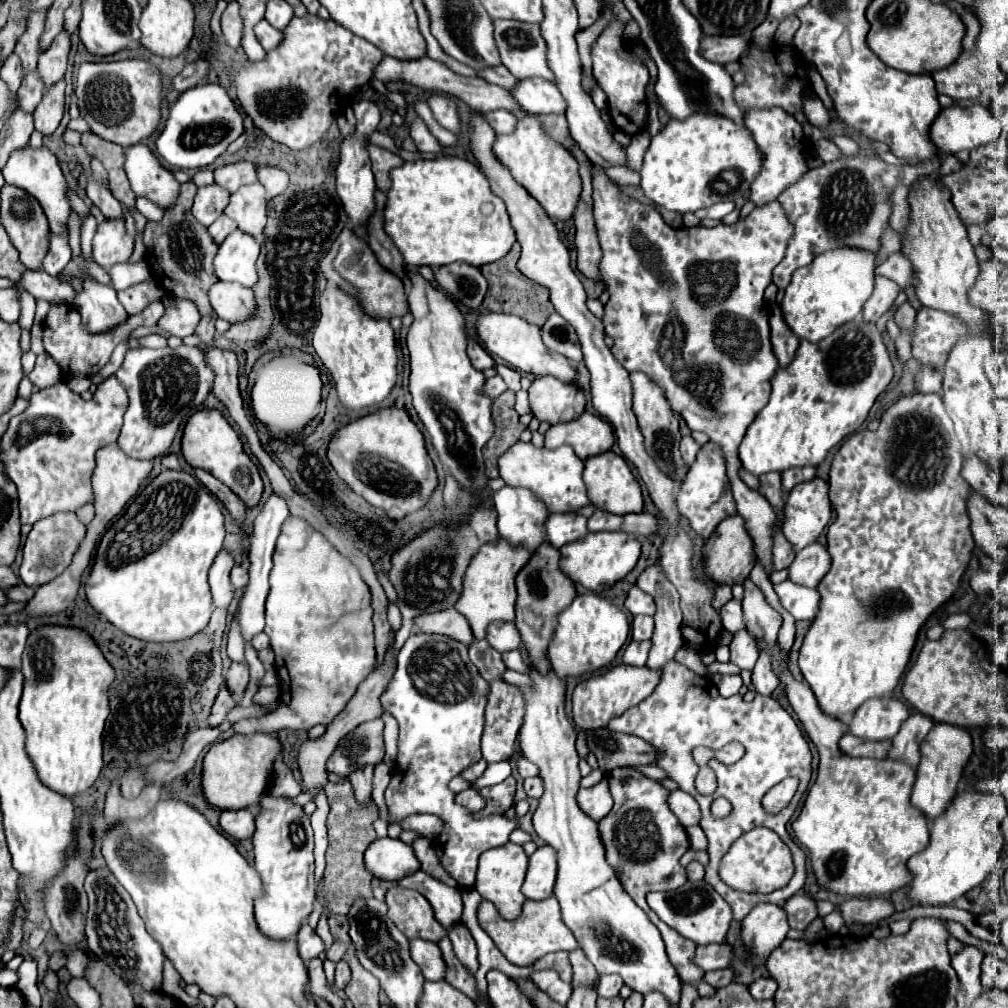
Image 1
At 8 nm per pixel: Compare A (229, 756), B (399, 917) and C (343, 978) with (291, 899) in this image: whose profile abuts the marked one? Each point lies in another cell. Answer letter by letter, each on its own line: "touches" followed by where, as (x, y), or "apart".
A: touches (261, 798)
B: apart
C: apart

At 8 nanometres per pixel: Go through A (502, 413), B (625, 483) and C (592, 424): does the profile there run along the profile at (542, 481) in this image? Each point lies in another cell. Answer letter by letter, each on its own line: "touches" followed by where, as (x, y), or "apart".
A: touches (501, 455)
B: touches (584, 483)
C: touches (567, 445)

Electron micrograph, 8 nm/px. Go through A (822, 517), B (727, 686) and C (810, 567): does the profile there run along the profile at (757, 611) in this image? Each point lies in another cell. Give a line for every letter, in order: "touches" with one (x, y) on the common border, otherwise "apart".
A: apart
B: apart
C: apart

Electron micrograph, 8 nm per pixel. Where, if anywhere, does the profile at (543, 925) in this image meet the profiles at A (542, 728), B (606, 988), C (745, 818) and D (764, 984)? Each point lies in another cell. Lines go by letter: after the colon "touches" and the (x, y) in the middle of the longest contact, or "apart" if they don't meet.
A: touches (564, 921)
B: apart
C: apart
D: apart

